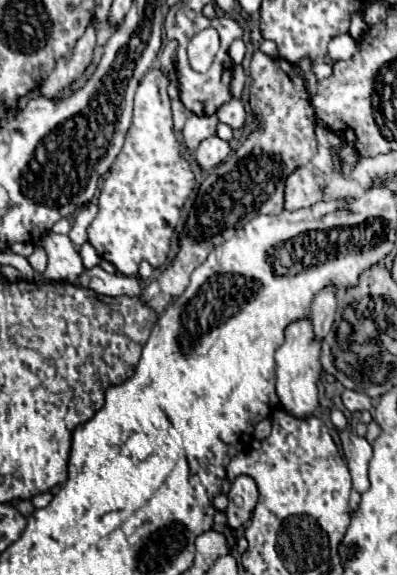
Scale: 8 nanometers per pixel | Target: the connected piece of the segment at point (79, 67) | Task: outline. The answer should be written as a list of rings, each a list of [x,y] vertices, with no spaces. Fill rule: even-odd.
[[[92,23],[86,29],[86,33],[78,39],[72,55],[66,59],[60,59],[56,63],[56,69],[40,85],[40,95],[46,99],[54,99],[54,97],[58,97],[58,93],[62,89],[72,85],[74,81],[78,81],[82,77],[82,73],[88,69],[88,65],[92,63],[94,45],[96,45],[96,27]]]

